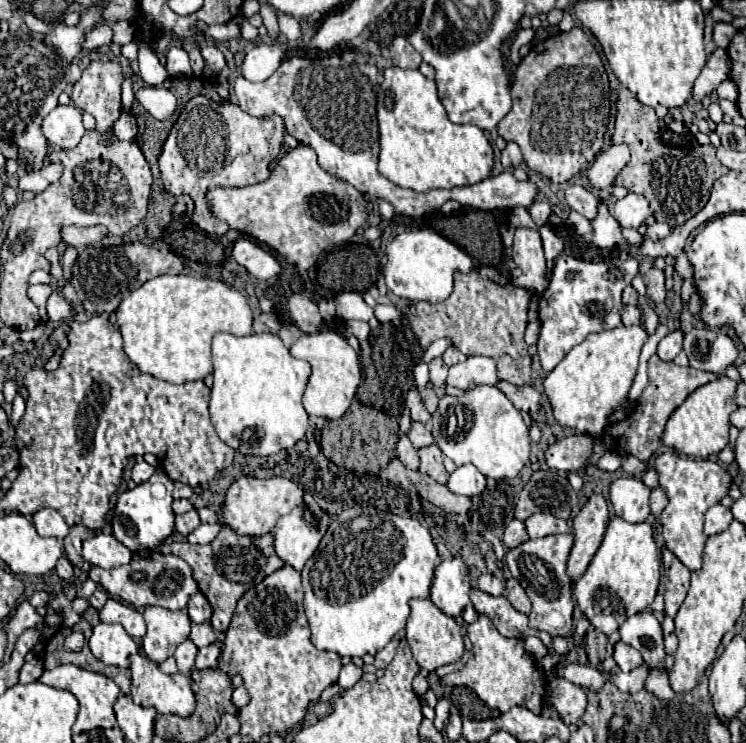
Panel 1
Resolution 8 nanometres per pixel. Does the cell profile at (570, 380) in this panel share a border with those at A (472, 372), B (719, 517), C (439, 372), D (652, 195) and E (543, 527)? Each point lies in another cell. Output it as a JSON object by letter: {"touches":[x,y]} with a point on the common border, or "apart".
{"A":"apart","B":"apart","C":"apart","D":"apart","E":"apart"}

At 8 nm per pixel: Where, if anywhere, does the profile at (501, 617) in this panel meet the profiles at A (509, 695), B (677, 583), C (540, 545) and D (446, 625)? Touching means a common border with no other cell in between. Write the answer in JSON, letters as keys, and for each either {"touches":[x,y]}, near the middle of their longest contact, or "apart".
{"A":{"touches":[499,629]},"B":"apart","C":{"touches":[536,628]},"D":"apart"}

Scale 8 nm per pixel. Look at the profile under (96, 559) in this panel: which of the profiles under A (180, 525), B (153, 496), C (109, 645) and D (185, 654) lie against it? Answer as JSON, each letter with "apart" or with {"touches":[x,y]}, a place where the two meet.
{"A":"apart","B":{"touches":[122,543]},"C":"apart","D":"apart"}

